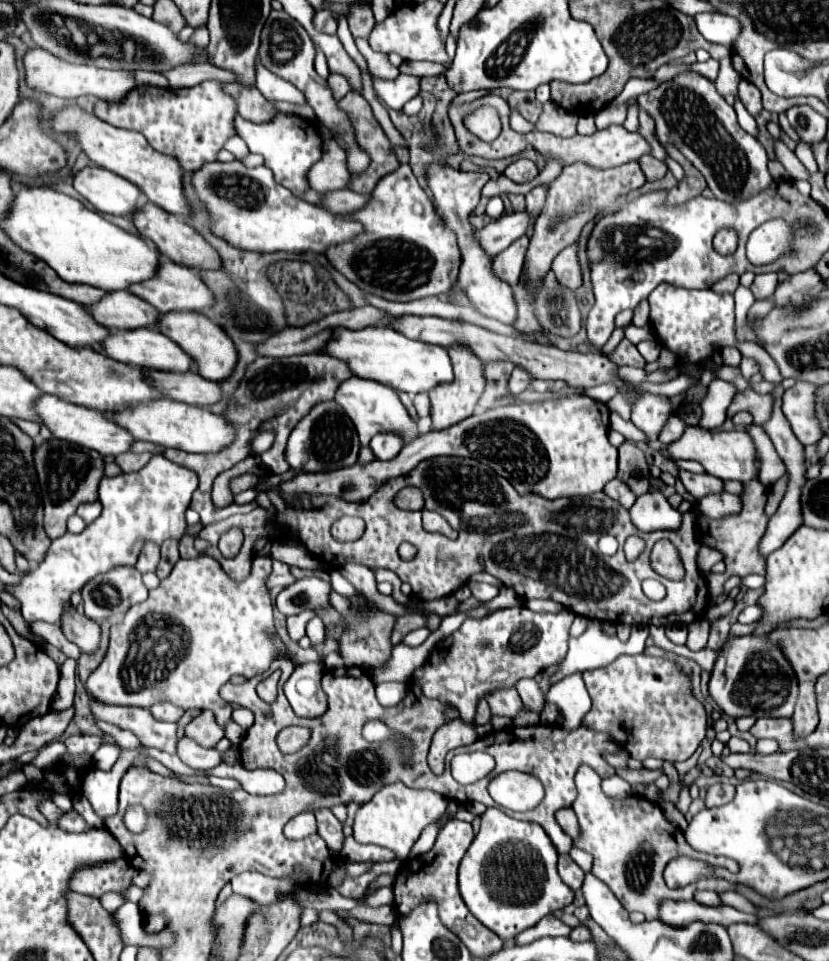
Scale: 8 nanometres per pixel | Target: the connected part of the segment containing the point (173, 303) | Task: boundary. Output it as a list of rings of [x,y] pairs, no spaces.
[[[162,256],[162,270],[158,270],[154,278],[148,278],[138,286],[130,286],[130,294],[136,294],[138,298],[146,298],[146,302],[150,302],[160,314],[166,314],[172,310],[202,310],[214,302],[210,290],[192,268],[178,266],[164,256]]]

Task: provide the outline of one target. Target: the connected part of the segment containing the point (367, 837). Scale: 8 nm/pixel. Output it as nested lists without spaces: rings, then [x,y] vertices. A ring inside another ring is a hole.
[[[402,782],[384,786],[374,798],[360,806],[356,820],[354,820],[354,838],[362,844],[378,844],[396,854],[396,860],[406,860],[410,856],[412,846],[416,844],[420,832],[426,824],[440,818],[446,810],[448,802],[444,796],[432,790],[412,790]],[[400,796],[400,798],[396,798]],[[398,800],[398,802],[396,802]],[[422,822],[422,824],[420,824]]]

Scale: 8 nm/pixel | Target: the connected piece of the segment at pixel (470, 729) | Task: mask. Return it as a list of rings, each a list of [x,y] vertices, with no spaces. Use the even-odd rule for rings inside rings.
[[[454,718],[450,722],[444,722],[442,726],[438,726],[434,740],[432,740],[432,748],[428,754],[428,764],[430,768],[440,774],[444,768],[444,756],[446,752],[450,752],[452,748],[458,746],[466,746],[476,742],[478,734],[474,730],[474,726],[470,726],[468,722],[462,722],[462,718]]]

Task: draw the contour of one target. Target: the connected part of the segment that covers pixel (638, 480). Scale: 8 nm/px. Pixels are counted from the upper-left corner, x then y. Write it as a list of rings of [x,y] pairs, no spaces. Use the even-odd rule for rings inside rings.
[[[624,442],[618,448],[620,458],[618,458],[618,478],[630,484],[636,496],[644,494],[650,490],[650,470],[644,452],[634,446],[632,442]]]

